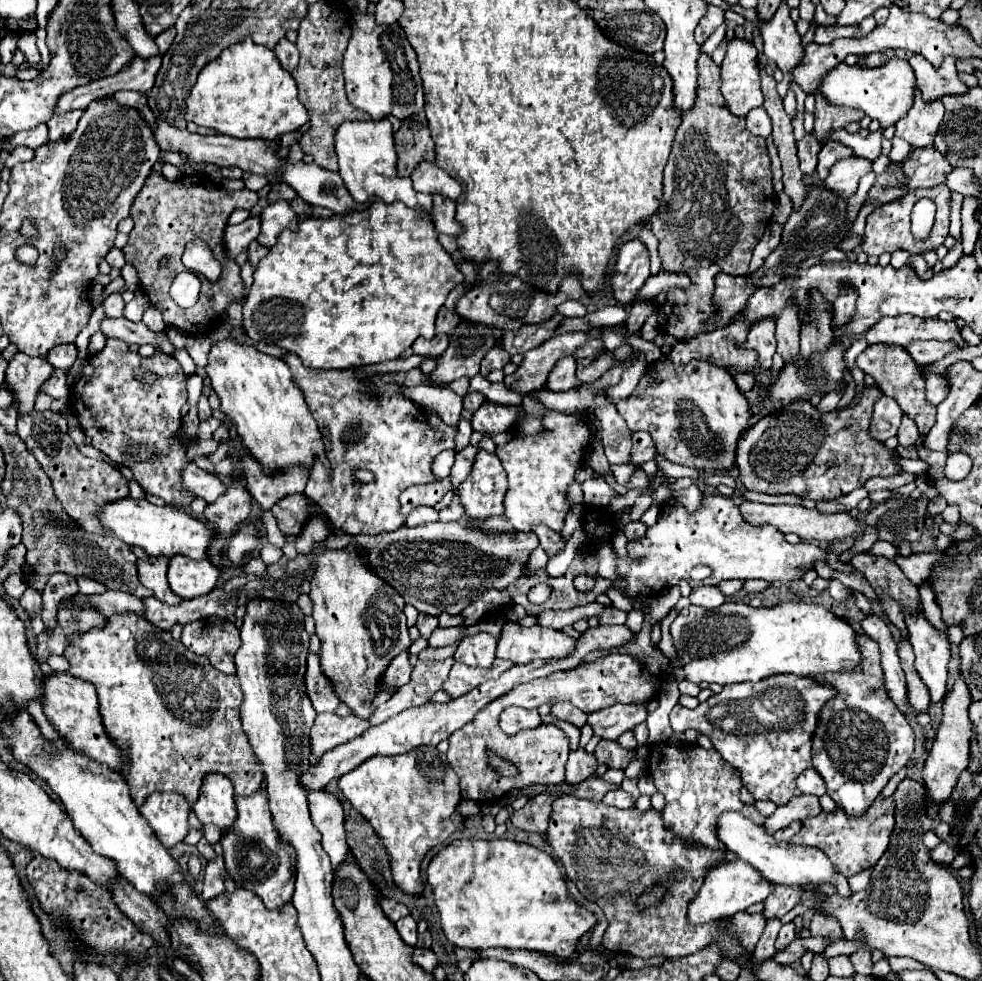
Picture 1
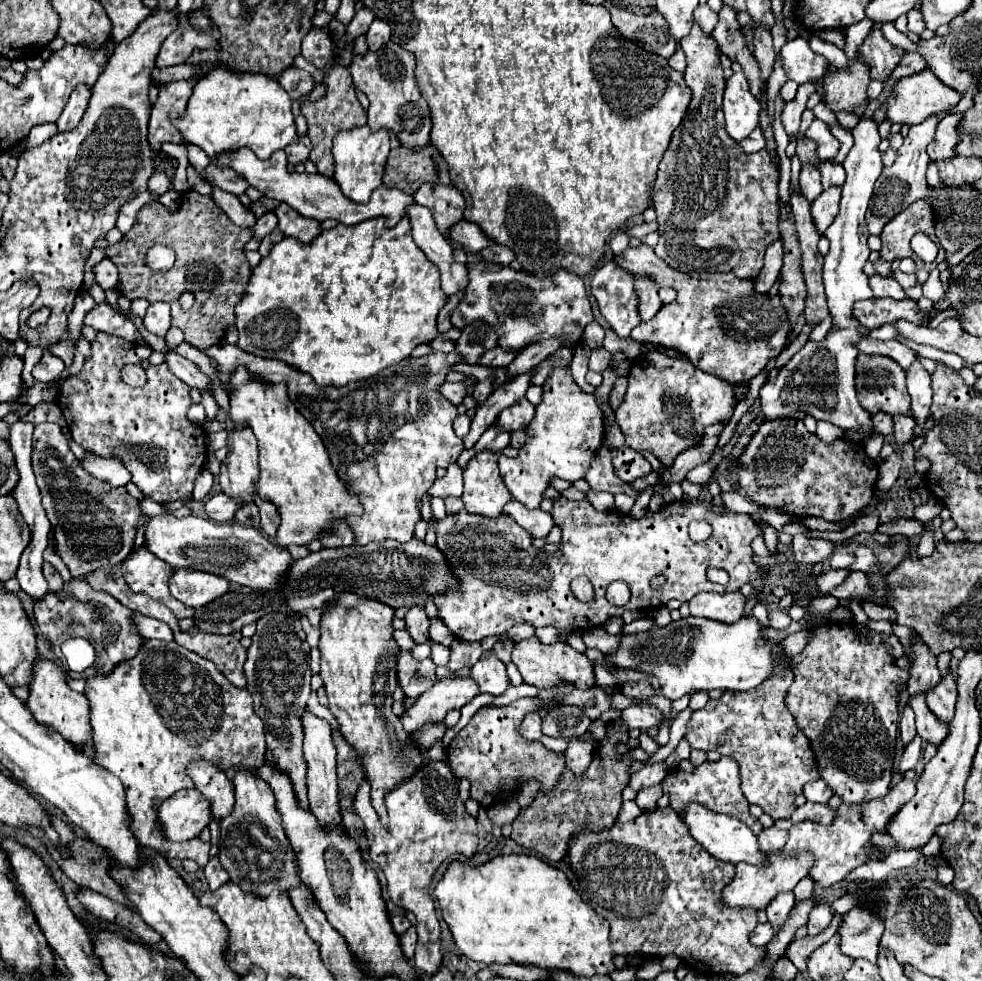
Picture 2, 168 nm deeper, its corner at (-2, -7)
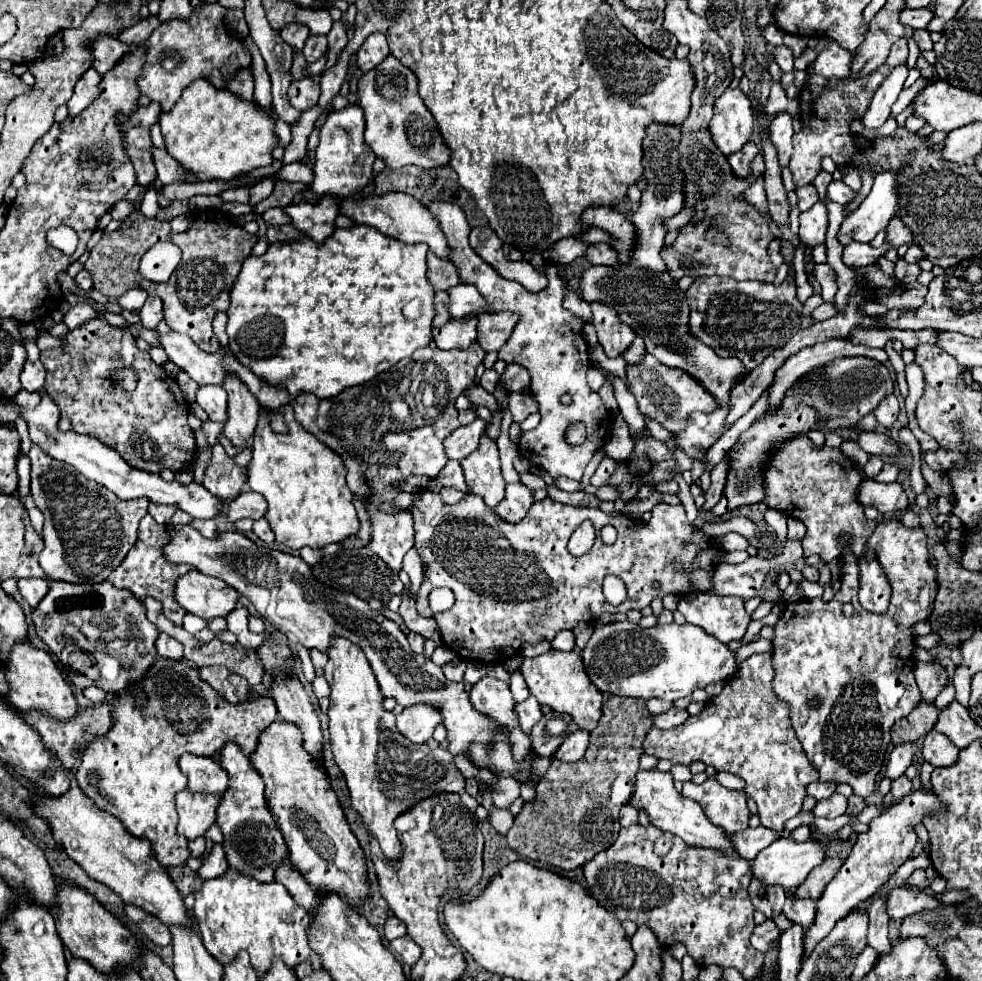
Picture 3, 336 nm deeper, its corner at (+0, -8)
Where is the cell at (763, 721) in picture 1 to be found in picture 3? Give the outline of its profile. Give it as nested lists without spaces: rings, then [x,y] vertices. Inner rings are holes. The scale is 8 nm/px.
[[[752,655],[742,663],[740,669],[742,669],[740,675],[734,675],[734,679],[726,683],[722,695],[710,699],[702,709],[702,713],[688,717],[682,723],[682,727],[672,727],[666,731],[652,727],[644,737],[644,751],[656,755],[658,759],[668,759],[672,763],[682,763],[682,765],[690,765],[692,761],[698,759],[704,761],[706,765],[712,765],[716,771],[728,771],[738,775],[746,783],[744,785],[746,795],[752,797],[758,805],[760,823],[770,829],[784,829],[784,823],[802,811],[806,785],[818,779],[818,771],[808,761],[798,737],[792,731],[786,705],[780,699],[776,699],[772,691],[772,679],[774,679],[772,657]]]

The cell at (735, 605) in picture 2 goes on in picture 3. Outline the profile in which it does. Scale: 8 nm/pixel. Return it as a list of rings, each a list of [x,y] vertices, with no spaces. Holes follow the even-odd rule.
[[[696,593],[696,595],[686,595],[678,601],[678,611],[686,617],[688,623],[704,627],[706,633],[714,635],[716,639],[722,639],[722,643],[730,643],[732,639],[740,639],[746,633],[746,627],[750,623],[751,618],[746,609],[744,609],[744,601],[728,595],[728,597],[720,597],[714,593]]]

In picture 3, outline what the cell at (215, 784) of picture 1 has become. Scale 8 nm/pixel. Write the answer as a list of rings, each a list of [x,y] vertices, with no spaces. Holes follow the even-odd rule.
[[[182,755],[180,769],[188,777],[188,789],[192,793],[214,793],[222,795],[228,787],[226,771],[210,757]]]

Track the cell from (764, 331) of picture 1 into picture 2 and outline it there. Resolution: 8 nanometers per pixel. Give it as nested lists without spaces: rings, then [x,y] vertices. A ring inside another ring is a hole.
[[[650,246],[626,248],[622,254],[612,256],[612,260],[622,266],[622,270],[644,274],[660,286],[672,286],[678,292],[672,304],[662,306],[652,320],[640,322],[632,330],[630,336],[638,342],[680,350],[688,356],[692,366],[710,372],[724,382],[728,380],[728,384],[754,378],[764,370],[768,360],[778,356],[786,346],[788,314],[784,314],[784,306],[780,306],[780,294],[776,296],[774,308],[756,308],[758,292],[754,290],[754,280],[742,280],[732,272],[684,274],[672,270]]]

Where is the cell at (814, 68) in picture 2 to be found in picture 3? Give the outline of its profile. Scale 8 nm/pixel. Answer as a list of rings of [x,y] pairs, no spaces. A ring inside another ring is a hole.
[[[828,43],[826,49],[816,57],[816,61],[810,65],[808,73],[816,73],[820,77],[844,77],[850,71],[850,59],[852,53],[838,47],[838,43]]]

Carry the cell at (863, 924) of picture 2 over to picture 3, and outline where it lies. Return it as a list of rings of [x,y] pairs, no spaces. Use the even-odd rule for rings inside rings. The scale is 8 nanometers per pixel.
[[[904,887],[894,889],[886,899],[886,911],[888,911],[890,919],[902,919],[902,917],[922,911],[922,909],[936,909],[938,905],[940,903],[936,899],[932,899],[930,895],[908,891]]]

